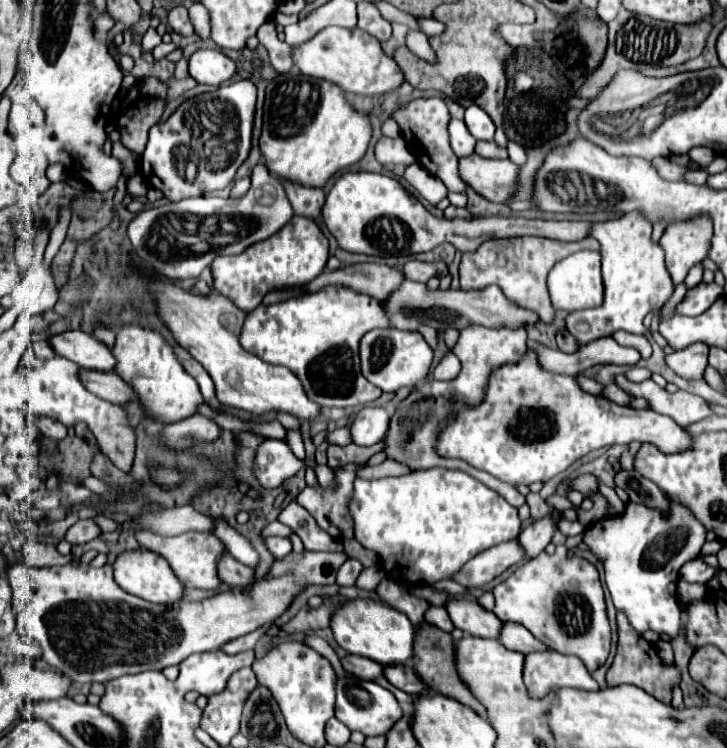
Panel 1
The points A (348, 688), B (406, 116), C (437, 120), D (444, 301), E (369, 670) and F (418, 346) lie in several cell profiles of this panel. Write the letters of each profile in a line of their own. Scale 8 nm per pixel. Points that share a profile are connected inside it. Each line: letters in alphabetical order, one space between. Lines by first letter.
A
B C
D
E
F

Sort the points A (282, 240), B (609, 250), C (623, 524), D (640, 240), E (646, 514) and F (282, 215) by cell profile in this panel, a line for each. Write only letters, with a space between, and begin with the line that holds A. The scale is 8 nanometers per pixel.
A
B D
C E
F

